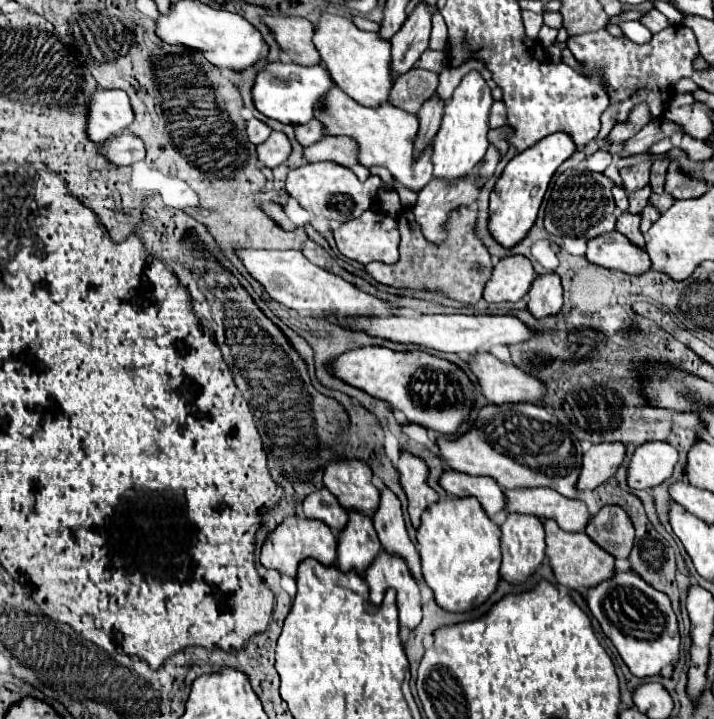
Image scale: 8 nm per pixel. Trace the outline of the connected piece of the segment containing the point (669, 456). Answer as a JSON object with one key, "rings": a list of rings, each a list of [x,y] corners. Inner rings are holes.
{"rings":[[[644,442],[632,454],[628,464],[628,486],[648,490],[672,476],[678,452],[668,442]]]}

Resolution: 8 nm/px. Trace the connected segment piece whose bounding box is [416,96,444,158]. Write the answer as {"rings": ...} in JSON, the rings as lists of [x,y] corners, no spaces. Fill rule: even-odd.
{"rings":[[[438,96],[424,102],[422,110],[418,112],[420,128],[416,134],[416,158],[432,144],[432,138],[436,136],[436,130],[440,128],[442,114],[444,114],[444,104],[438,100]]]}

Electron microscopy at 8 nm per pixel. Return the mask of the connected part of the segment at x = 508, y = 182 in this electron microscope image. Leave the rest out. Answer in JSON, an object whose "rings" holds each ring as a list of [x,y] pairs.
{"rings":[[[552,134],[544,138],[544,142],[538,142],[536,146],[532,146],[532,150],[524,150],[516,154],[506,164],[504,172],[496,180],[496,186],[490,194],[490,206],[488,206],[490,210],[488,230],[500,246],[514,248],[518,242],[522,242],[528,236],[530,228],[536,222],[536,216],[552,174],[566,158],[574,154],[574,150],[576,146],[572,146],[572,140],[568,138],[568,134]]]}

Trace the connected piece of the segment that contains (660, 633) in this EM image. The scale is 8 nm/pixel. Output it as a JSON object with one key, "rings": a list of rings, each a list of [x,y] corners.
{"rings":[[[614,570],[612,578],[592,586],[586,592],[586,604],[634,676],[656,676],[678,660],[680,634],[670,598],[648,586],[632,570]]]}

